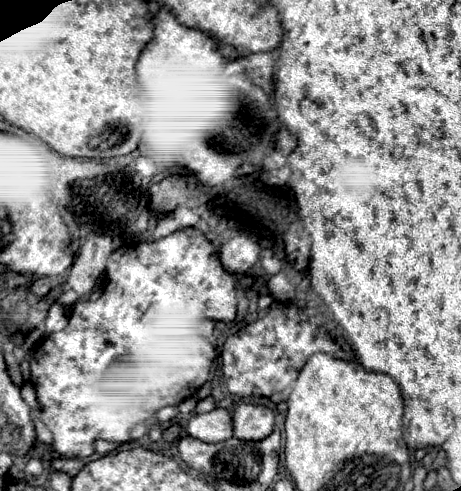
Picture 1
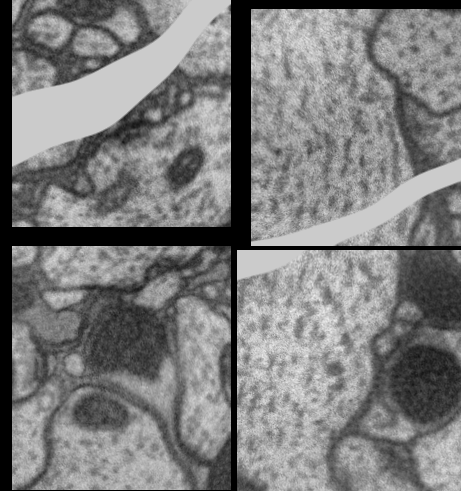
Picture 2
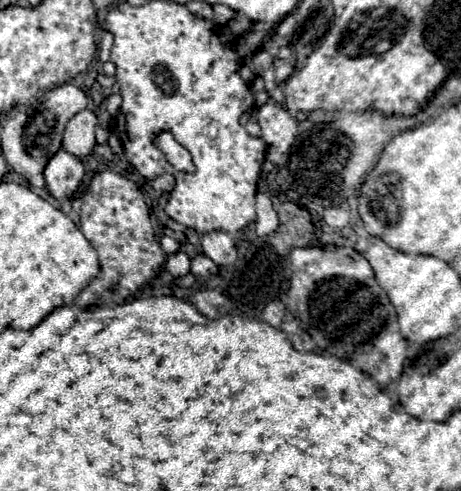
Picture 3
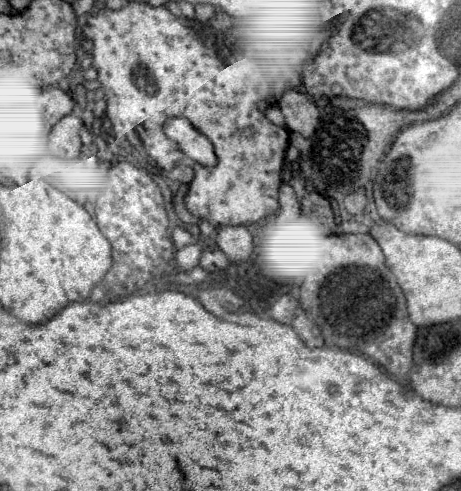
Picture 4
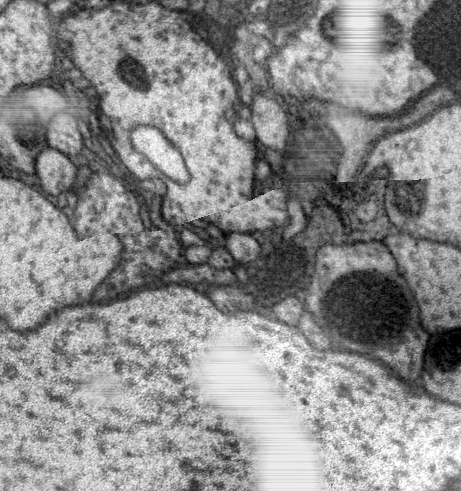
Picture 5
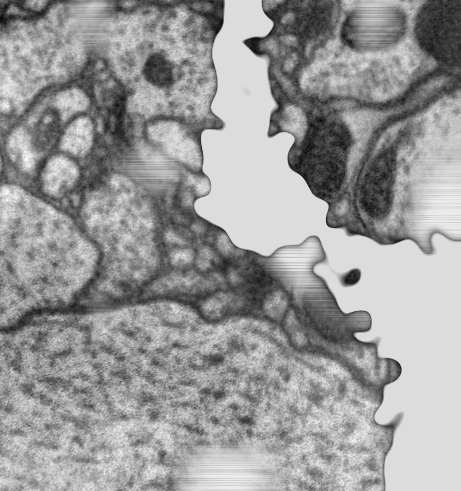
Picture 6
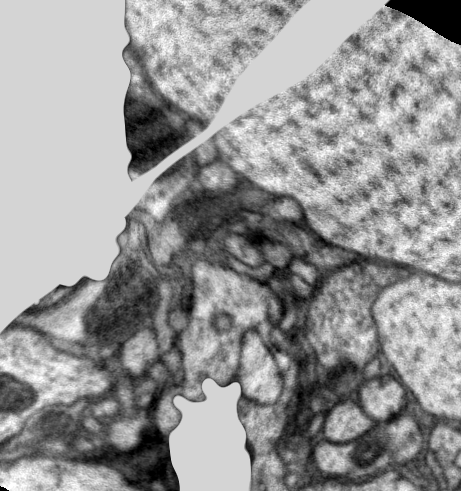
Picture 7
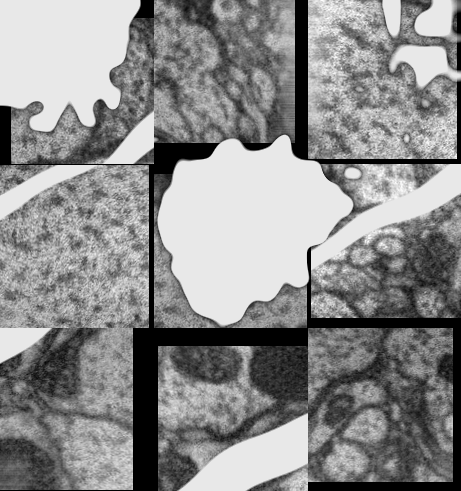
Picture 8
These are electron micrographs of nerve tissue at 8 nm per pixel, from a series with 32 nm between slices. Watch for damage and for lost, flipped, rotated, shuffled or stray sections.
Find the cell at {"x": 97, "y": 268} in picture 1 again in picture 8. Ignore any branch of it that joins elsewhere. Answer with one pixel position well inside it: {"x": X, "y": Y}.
{"x": 264, "y": 90}

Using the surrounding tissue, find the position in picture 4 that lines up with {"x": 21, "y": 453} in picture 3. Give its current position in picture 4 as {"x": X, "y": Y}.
{"x": 41, "y": 447}

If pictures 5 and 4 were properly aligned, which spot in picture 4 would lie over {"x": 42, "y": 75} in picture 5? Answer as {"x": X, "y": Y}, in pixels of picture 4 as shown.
{"x": 59, "y": 76}

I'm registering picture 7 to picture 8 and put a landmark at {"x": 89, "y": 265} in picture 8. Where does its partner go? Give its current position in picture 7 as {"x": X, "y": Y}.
{"x": 444, "y": 185}

